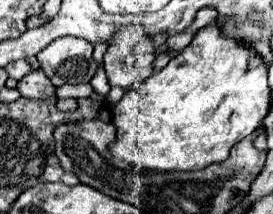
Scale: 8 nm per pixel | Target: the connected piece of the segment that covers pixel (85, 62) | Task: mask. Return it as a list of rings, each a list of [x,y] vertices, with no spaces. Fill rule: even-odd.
[[[62,37],[38,53],[40,69],[58,87],[64,83],[90,81],[96,65],[92,63],[92,45],[84,39]]]

